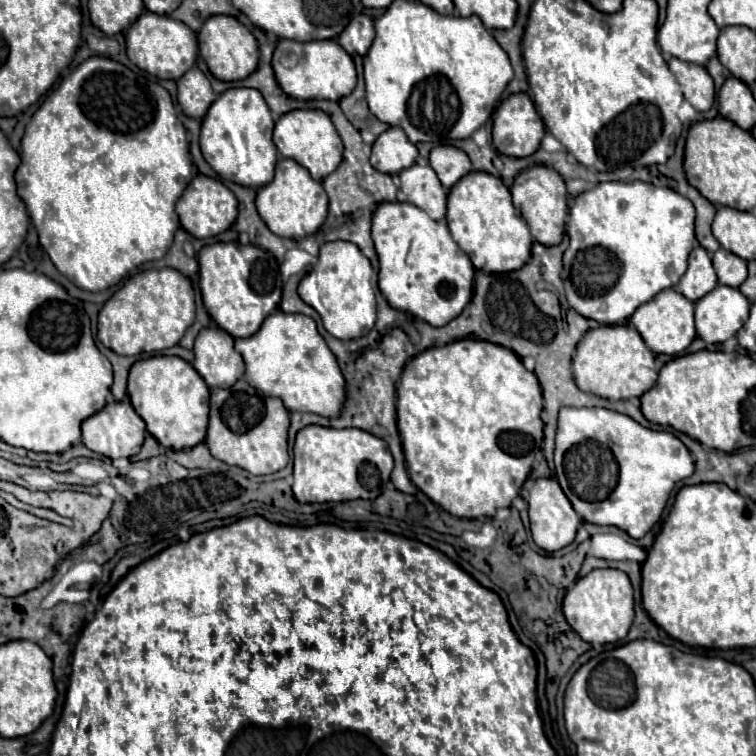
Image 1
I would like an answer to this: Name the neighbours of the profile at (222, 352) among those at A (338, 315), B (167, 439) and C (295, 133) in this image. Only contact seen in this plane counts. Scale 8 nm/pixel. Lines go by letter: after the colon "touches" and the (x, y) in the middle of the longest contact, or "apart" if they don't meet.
A: apart
B: touches (200, 376)
C: apart

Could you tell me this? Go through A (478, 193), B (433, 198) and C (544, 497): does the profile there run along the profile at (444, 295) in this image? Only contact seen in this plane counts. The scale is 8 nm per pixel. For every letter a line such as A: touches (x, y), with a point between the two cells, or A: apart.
A: touches (459, 246)
B: touches (423, 210)
C: apart

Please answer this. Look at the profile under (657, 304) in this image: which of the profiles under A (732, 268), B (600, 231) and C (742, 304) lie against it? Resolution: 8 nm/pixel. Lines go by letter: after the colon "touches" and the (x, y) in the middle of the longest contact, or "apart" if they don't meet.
A: apart
B: touches (650, 300)
C: touches (694, 319)

